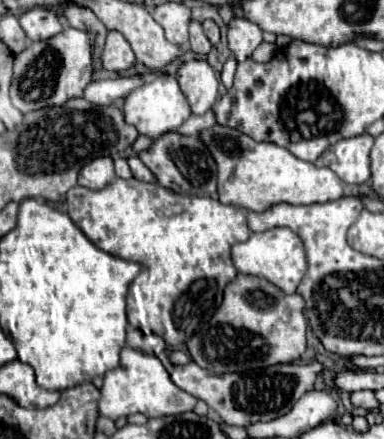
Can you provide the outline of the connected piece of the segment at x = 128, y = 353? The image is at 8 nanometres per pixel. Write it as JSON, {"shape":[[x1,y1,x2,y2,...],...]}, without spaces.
{"shape":[[125,347,121,351,119,367,107,371,103,377,99,413,113,421,133,413,143,413,147,417,165,417,165,415,181,415,193,411,195,403,197,399,193,395,185,393,169,379,169,373,155,355,147,355,143,351]]}

